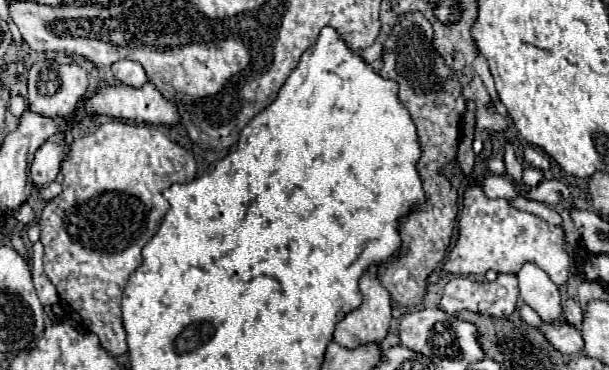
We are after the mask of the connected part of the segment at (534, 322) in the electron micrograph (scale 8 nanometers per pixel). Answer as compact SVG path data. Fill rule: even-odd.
M521 304L519 306L519 314L521 314L521 318L529 324L529 326L533 326L533 328L539 328L541 326L541 318L539 318L539 314L531 308L531 306L527 306L527 304Z

